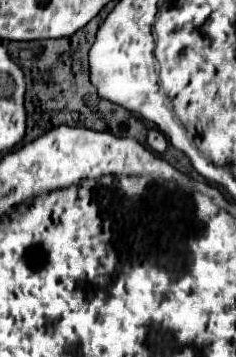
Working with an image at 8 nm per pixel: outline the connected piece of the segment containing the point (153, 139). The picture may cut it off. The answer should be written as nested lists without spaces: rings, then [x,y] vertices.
[[[150,130],[150,132],[148,132],[148,146],[150,146],[154,152],[162,154],[162,152],[166,150],[168,142],[166,142],[166,138],[164,138],[164,134],[162,134],[160,130]]]

